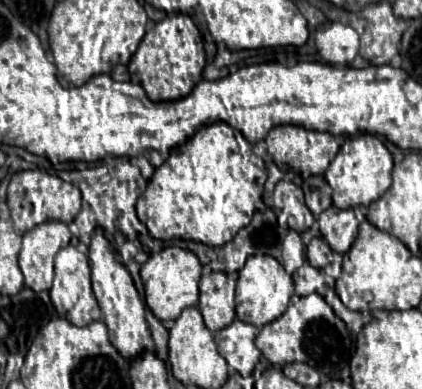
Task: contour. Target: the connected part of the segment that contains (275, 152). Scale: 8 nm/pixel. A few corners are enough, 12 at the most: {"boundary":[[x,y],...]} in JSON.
{"boundary":[[296,125],[266,137],[278,169],[324,173],[340,149],[330,133]]}

